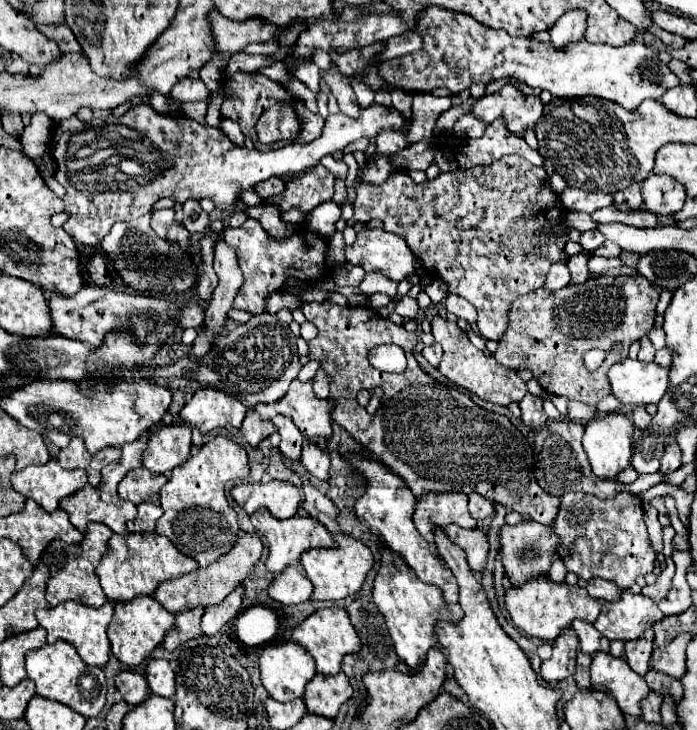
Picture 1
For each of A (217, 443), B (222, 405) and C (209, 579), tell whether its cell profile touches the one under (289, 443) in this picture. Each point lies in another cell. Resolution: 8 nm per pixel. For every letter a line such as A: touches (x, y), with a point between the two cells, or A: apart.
A: apart
B: apart
C: apart

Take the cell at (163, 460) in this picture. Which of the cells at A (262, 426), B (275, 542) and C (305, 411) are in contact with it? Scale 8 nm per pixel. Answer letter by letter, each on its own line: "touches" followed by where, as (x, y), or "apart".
A: apart
B: apart
C: apart

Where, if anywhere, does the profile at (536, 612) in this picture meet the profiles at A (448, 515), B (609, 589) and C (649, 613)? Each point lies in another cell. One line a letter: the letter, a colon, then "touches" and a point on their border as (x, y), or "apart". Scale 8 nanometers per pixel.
A: apart
B: touches (592, 596)
C: touches (599, 612)

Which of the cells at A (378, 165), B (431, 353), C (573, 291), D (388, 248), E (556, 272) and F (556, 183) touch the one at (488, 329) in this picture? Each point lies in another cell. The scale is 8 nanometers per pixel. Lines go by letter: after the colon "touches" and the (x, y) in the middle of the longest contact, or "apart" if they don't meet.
A: touches (381, 182)
B: apart
C: touches (511, 307)
D: touches (403, 239)
E: touches (550, 267)
F: touches (549, 187)

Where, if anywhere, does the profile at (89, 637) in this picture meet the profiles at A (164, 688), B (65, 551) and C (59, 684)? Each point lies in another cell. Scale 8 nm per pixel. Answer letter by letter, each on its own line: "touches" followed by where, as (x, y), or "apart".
A: apart
B: touches (80, 602)
C: touches (76, 652)

